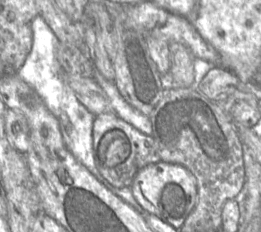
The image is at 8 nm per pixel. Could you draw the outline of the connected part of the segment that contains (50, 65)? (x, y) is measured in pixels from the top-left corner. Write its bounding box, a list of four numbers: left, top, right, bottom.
[16,16,146,211]

